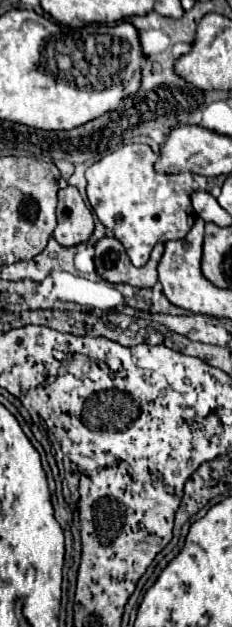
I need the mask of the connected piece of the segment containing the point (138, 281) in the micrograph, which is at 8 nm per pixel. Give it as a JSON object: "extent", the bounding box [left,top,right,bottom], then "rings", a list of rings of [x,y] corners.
{"extent":[95,237,163,287],"rings":[[[103,237],[95,245],[97,273],[109,283],[127,283],[133,287],[153,287],[157,283],[157,263],[163,255],[163,245],[153,247],[151,259],[143,267],[135,267],[123,245],[115,237]]]}

